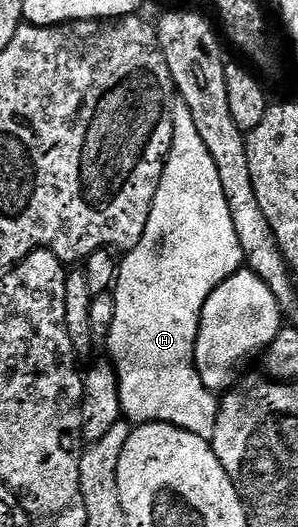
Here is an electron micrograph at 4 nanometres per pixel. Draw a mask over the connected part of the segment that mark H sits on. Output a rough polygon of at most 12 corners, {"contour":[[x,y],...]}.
{"contour":[[185,105],[106,336],[126,421],[210,440],[195,366],[245,259]]}

